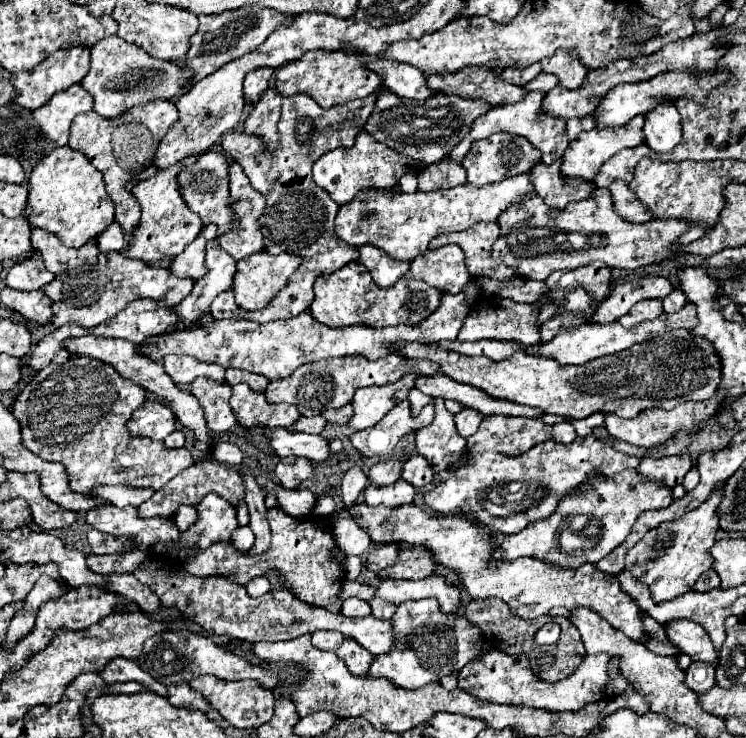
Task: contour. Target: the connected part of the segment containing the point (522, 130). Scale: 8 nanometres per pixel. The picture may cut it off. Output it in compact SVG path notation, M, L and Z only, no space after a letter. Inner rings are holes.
M532 92L528 94L524 100L516 102L516 104L508 104L508 106L494 106L490 108L486 114L478 116L474 120L474 124L470 126L470 132L466 134L466 138L462 142L458 142L452 152L448 154L448 158L452 162L462 162L462 158L468 154L470 146L478 140L486 140L490 138L492 134L500 134L500 132L508 132L508 134L516 134L516 136L524 136L528 138L528 142L538 148L544 156L544 164L552 164L556 158L562 158L564 150L568 148L568 138L566 138L566 122L564 120L558 120L558 118L552 118L548 114L542 116L540 112L540 100L544 98L544 92Z

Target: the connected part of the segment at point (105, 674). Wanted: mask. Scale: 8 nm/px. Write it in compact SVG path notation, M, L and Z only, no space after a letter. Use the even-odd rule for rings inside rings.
M112 658L110 662L106 662L106 666L100 672L100 678L104 678L104 682L112 684L112 682L138 682L144 688L148 688L150 692L156 692L160 696L166 696L166 686L160 684L158 680L150 678L150 674L146 674L134 660L124 660L124 658Z

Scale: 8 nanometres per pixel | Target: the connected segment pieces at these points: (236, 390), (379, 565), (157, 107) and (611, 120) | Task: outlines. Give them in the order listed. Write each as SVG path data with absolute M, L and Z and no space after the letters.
M248 384L232 386L232 410L242 426L292 426L300 412L290 404L270 404L262 392L250 390Z
M390 544L390 546L374 546L366 554L364 566L370 572L380 572L380 570L392 566L398 560L398 550L400 550L400 546L394 546L394 544Z
M154 100L142 106L136 106L124 112L120 118L102 118L96 112L86 112L74 118L68 146L84 152L90 162L104 174L108 196L116 204L116 220L122 230L128 234L134 230L140 218L140 206L136 198L126 190L126 184L134 180L142 170L154 164L154 154L158 150L158 142L162 142L164 134L168 134L170 126L178 120L178 110L172 100Z
M666 72L666 74L658 74L652 80L646 82L634 82L634 84L618 84L614 86L614 90L610 90L610 94L606 94L606 98L602 98L602 102L598 102L598 108L594 112L594 120L596 120L596 128L616 128L616 126L624 126L628 124L636 114L648 114L650 110L654 110L660 102L666 100L678 100L682 96L690 96L696 102L704 104L704 98L710 94L710 90L714 90L716 86L724 84L728 80L728 74L716 74L716 72L704 72L704 74L690 74L690 72Z

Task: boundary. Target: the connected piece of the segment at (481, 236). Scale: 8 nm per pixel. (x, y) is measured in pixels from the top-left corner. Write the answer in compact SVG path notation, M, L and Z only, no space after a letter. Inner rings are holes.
M480 222L470 226L470 230L442 234L430 242L430 248L440 248L446 244L458 244L466 254L466 268L472 276L488 276L494 280L510 280L512 270L506 268L506 274L498 274L500 264L490 258L490 248L500 234L496 222Z

